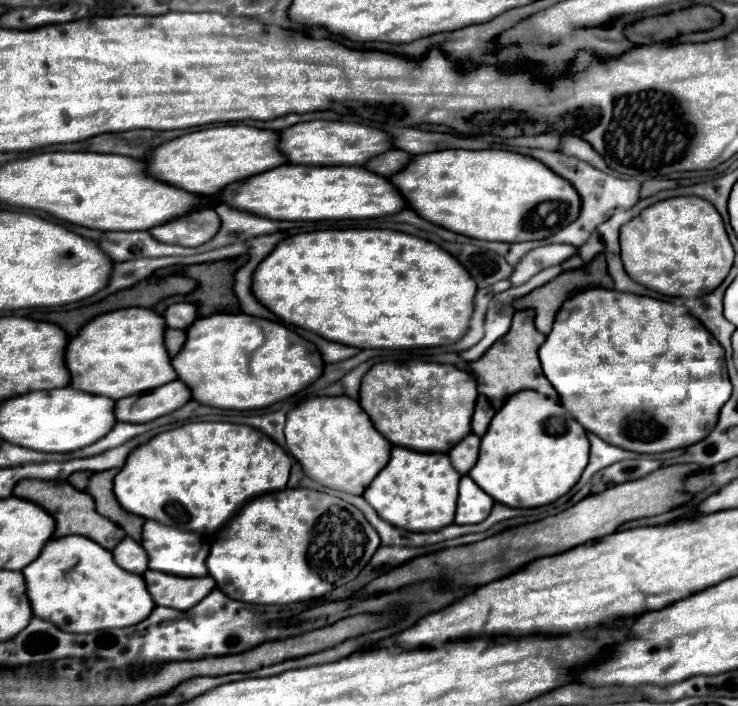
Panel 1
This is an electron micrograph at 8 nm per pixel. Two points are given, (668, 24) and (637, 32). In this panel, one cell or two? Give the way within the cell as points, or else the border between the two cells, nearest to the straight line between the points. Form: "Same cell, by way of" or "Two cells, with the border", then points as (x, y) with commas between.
Same cell, by way of (653, 27)

